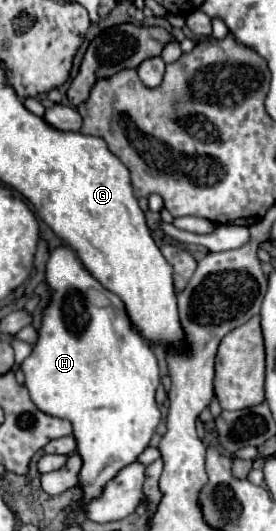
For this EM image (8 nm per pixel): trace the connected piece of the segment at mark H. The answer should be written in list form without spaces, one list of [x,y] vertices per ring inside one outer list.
[[[62,245],[54,249],[46,263],[46,281],[54,291],[54,297],[44,311],[40,337],[22,363],[22,373],[26,377],[26,387],[34,405],[60,419],[68,419],[74,427],[74,437],[78,441],[78,453],[84,461],[80,471],[80,485],[84,487],[84,497],[92,499],[102,493],[102,487],[126,465],[134,463],[138,455],[148,447],[158,423],[160,409],[156,405],[156,387],[160,385],[158,363],[148,345],[148,341],[132,325],[124,303],[120,297],[104,289],[80,263],[80,259]]]

